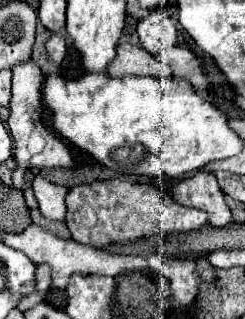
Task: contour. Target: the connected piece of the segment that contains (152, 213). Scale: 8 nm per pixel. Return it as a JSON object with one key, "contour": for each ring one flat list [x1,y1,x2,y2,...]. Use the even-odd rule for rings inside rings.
{"contour":[[96,180,92,184,74,186,66,194,66,208,68,208,66,224,72,232,72,238,80,244,88,244,94,248,102,248,112,242,128,242,128,240,134,240,140,236,152,236,158,232,190,232,208,222,206,212,198,208,182,206,150,184,132,184,128,180]]}

